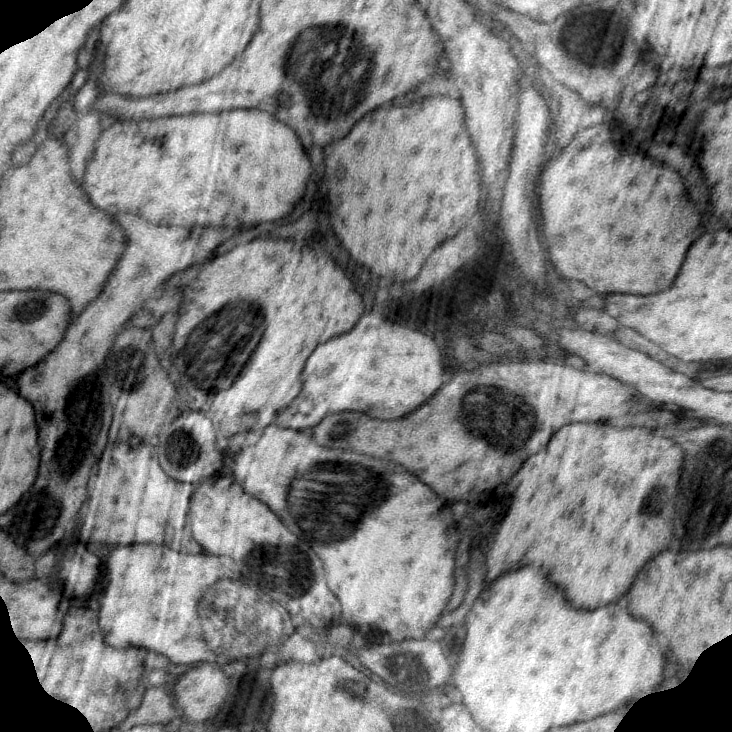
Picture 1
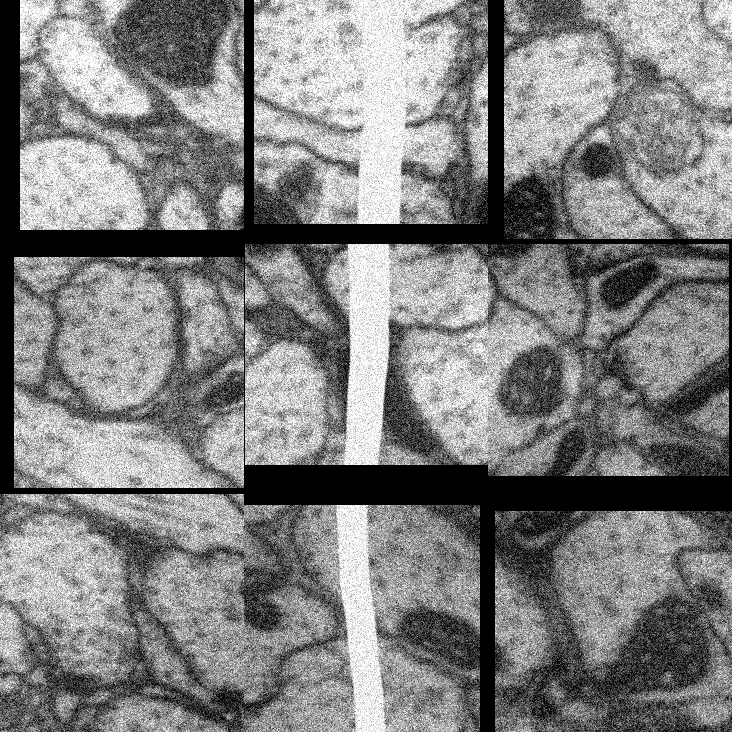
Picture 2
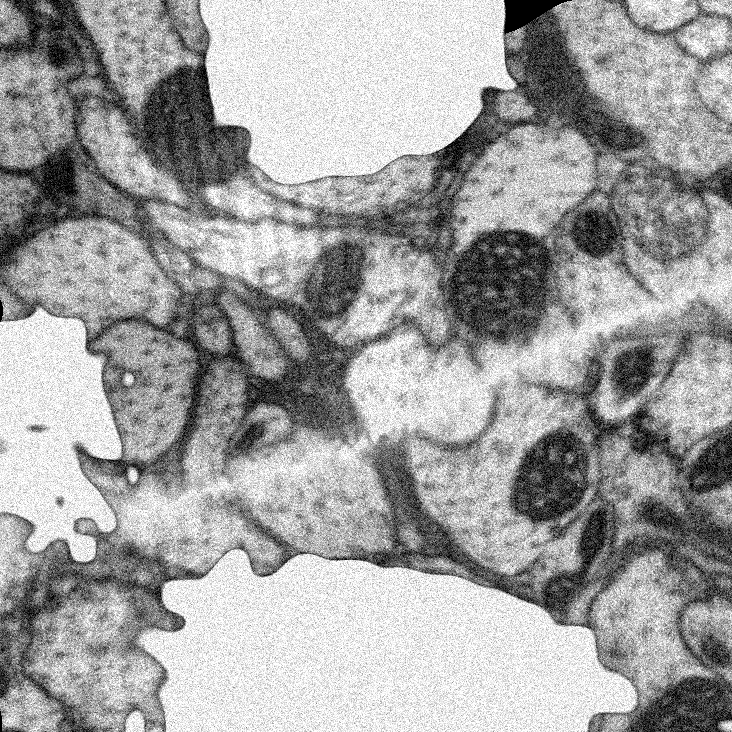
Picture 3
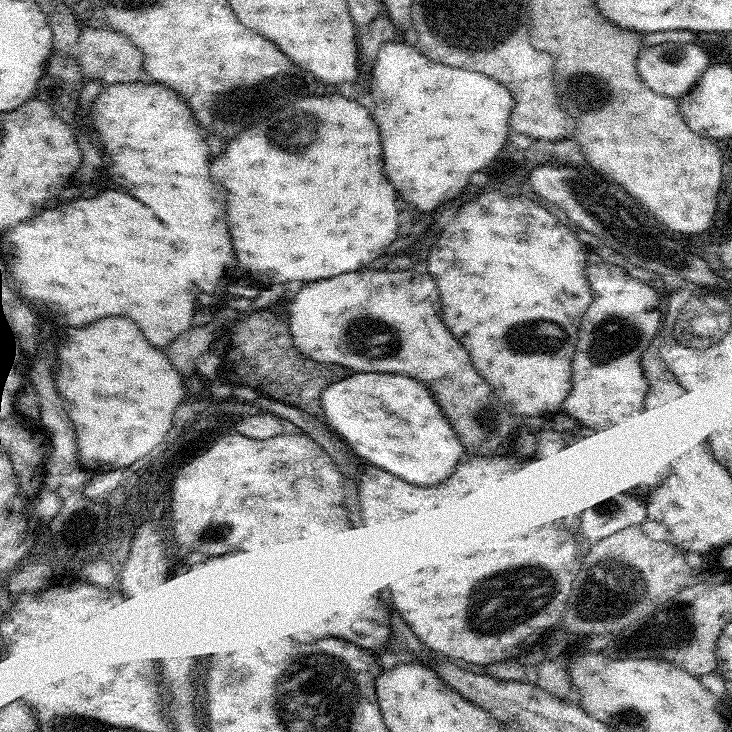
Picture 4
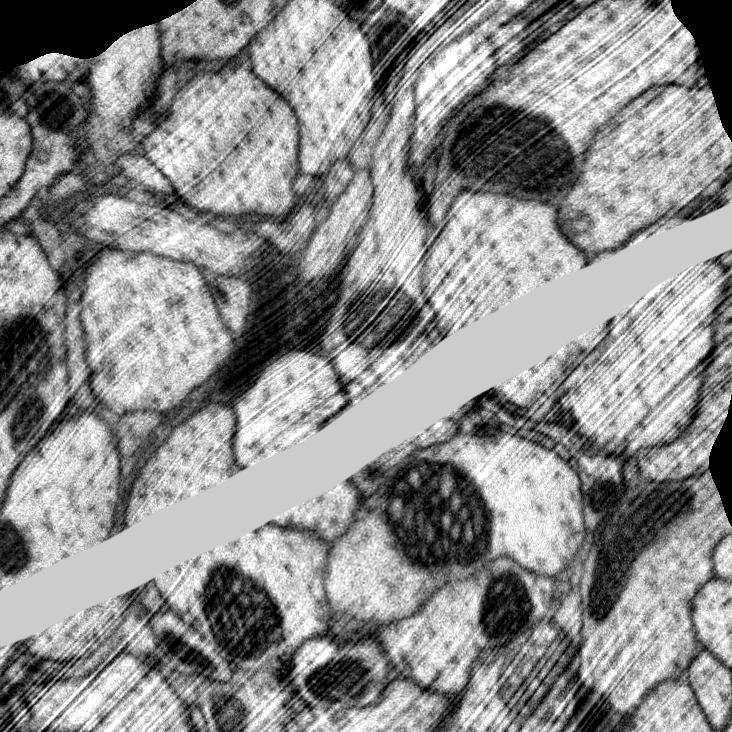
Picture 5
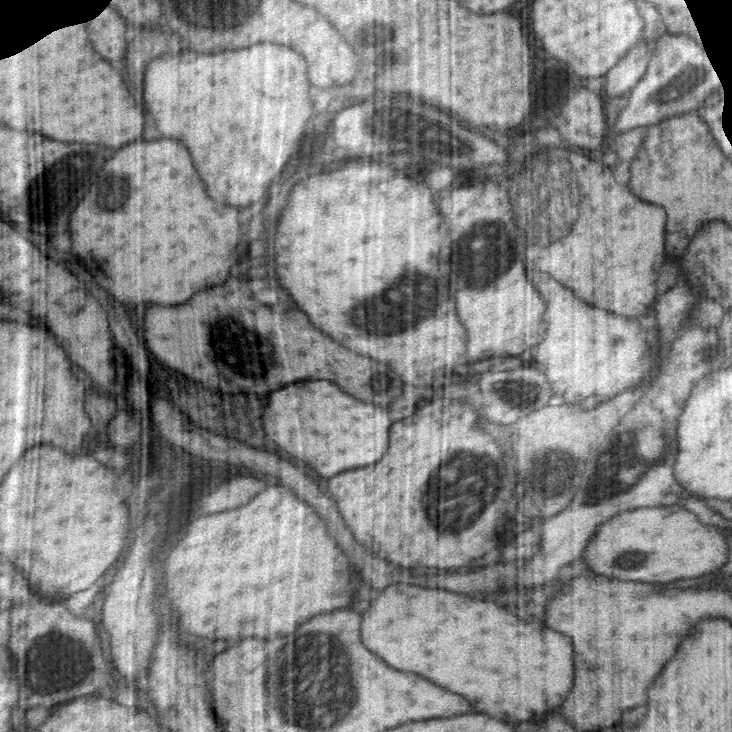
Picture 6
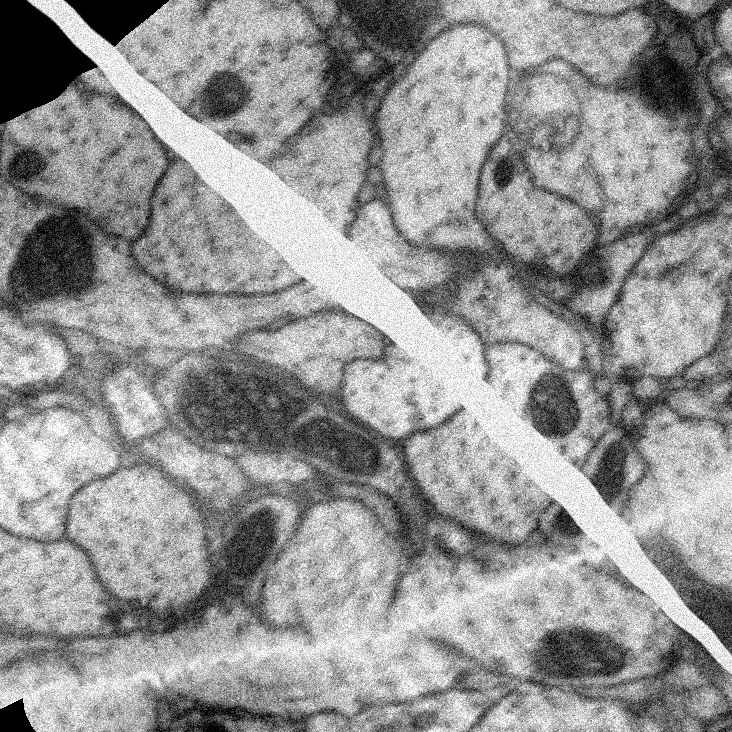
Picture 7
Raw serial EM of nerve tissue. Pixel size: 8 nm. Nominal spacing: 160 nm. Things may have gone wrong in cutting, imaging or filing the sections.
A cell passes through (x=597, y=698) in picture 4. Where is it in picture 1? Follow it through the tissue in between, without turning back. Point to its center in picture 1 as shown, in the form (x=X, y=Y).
(x=12, y=329)

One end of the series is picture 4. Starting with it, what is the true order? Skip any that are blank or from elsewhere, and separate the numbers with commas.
4, 6, 1, 5, 3, 2, 7

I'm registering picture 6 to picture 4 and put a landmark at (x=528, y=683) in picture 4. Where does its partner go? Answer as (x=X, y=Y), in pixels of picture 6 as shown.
(x=515, y=568)

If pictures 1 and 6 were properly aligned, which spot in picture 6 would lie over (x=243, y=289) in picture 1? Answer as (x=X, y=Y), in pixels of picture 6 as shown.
(x=445, y=528)

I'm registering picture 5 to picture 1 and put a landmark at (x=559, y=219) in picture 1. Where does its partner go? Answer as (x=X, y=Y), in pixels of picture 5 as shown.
(x=220, y=188)

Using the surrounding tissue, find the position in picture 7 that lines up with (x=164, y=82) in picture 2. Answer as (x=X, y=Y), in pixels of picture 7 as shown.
(x=80, y=325)

